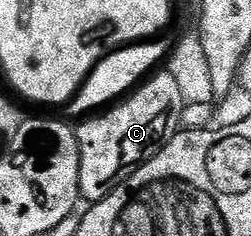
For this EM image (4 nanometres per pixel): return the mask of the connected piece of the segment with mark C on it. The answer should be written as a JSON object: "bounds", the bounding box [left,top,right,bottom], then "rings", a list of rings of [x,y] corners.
{"bounds":[77,73,184,204],"rings":[[[170,73],[157,74],[147,77],[129,97],[119,101],[113,108],[83,121],[77,127],[80,152],[78,193],[85,201],[87,198],[87,203],[93,204],[107,198],[144,163],[155,158],[174,139],[182,126],[184,103],[179,85]]]}

